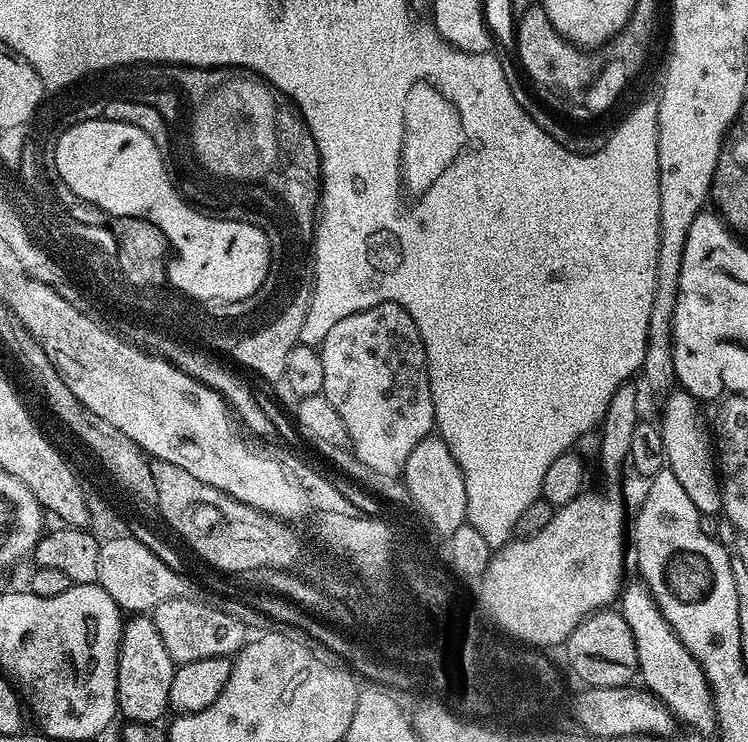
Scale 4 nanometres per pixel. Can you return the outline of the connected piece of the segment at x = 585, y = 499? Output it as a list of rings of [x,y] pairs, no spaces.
[[[581,491],[566,506],[555,509],[550,522],[538,534],[513,539],[503,548],[495,549],[488,559],[484,574],[478,580],[480,604],[505,637],[537,650],[563,645],[587,616],[607,609],[611,605],[608,603],[619,597],[625,583],[624,504],[616,496],[588,491]]]

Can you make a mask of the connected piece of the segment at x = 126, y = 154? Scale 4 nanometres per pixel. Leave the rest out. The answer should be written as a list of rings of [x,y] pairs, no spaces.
[[[103,118],[70,125],[56,144],[60,183],[73,197],[101,205],[110,216],[133,215],[155,221],[178,242],[182,255],[174,266],[174,278],[181,288],[188,288],[188,298],[209,302],[250,298],[266,282],[272,261],[270,242],[258,226],[224,220],[184,199],[168,177],[164,154],[138,126]]]

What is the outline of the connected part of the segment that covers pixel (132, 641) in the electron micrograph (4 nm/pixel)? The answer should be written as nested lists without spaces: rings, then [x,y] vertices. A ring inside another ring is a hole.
[[[136,614],[123,625],[117,660],[117,706],[125,721],[155,724],[169,711],[170,684],[177,665],[166,654],[166,642],[158,634],[151,615]]]

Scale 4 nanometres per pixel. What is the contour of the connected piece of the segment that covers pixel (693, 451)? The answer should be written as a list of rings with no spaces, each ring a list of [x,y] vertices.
[[[673,390],[663,397],[664,413],[658,419],[658,427],[662,434],[664,443],[664,459],[667,467],[671,468],[674,478],[682,482],[682,490],[690,494],[690,502],[701,514],[716,514],[721,511],[720,503],[720,477],[718,475],[718,460],[714,455],[714,440],[710,435],[710,424],[704,421],[704,416],[700,413],[701,405],[688,392],[683,390]]]

